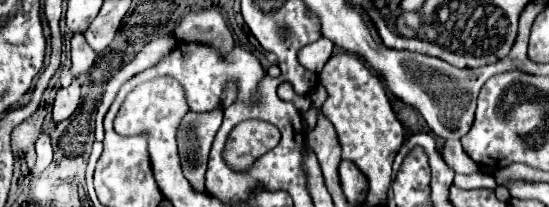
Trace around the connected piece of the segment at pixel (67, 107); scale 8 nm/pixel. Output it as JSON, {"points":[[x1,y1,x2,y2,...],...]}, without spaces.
{"points":[[72,80,66,90,60,90,54,100,54,122,62,122,74,114,80,104,80,82]]}

